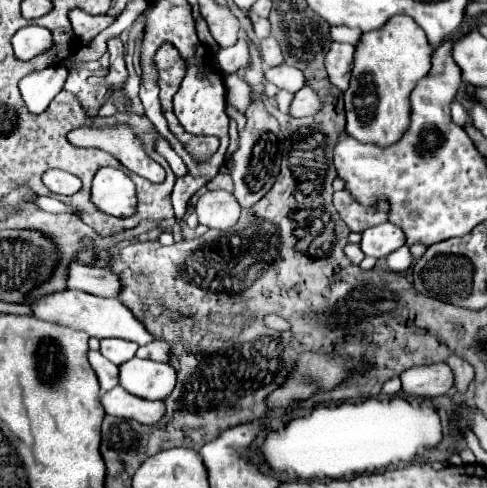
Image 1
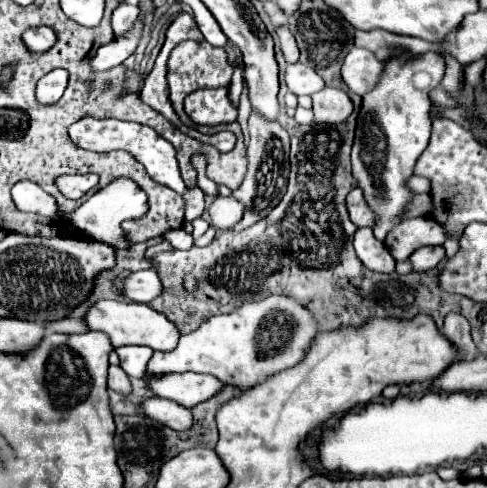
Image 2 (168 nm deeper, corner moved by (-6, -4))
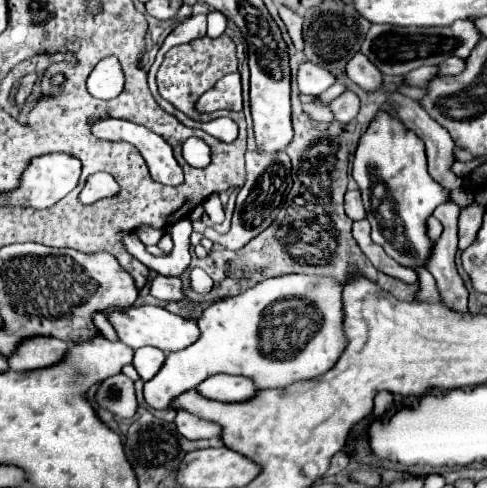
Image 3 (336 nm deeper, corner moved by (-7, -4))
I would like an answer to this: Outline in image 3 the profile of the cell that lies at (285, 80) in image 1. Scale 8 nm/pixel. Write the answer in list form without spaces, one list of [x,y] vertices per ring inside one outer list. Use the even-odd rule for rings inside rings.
[[[303,62],[299,66],[297,72],[297,86],[301,94],[309,94],[309,96],[317,96],[321,92],[325,92],[331,84],[335,84],[335,78],[331,72],[327,72],[321,66],[315,66],[311,62]]]

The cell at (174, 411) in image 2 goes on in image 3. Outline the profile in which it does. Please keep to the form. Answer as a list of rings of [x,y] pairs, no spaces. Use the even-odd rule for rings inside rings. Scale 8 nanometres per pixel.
[[[177,410],[175,414],[175,426],[179,430],[179,434],[183,434],[189,440],[199,440],[199,438],[213,438],[219,436],[221,428],[219,424],[213,424],[209,420],[197,418],[193,414],[189,414],[187,410]]]

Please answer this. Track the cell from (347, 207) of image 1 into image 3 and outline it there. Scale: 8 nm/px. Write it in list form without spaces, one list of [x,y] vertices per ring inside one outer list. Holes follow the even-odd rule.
[[[351,190],[345,194],[345,212],[351,220],[363,220],[365,218],[365,208],[361,204],[361,192]]]

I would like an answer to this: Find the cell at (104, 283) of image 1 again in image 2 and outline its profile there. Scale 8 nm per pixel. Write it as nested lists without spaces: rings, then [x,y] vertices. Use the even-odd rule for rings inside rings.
[[[154,268],[142,270],[142,272],[132,272],[124,280],[124,288],[120,290],[126,298],[134,302],[150,302],[162,294],[164,286],[160,282],[160,276]]]

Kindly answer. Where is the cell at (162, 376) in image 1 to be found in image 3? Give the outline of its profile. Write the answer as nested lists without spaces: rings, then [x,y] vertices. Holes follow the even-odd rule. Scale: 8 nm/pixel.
[[[227,374],[209,376],[209,380],[199,382],[195,390],[201,396],[207,396],[217,402],[241,402],[241,400],[249,400],[257,392],[251,380],[243,376],[227,376]]]

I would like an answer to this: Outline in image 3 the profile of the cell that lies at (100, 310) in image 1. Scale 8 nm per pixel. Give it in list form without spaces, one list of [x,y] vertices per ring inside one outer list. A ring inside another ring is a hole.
[[[131,306],[125,310],[113,310],[107,312],[107,318],[111,326],[115,328],[119,340],[131,348],[141,348],[141,346],[155,346],[163,352],[177,352],[187,348],[199,338],[199,328],[195,320],[185,320],[179,314],[171,314],[169,310],[161,306]]]

